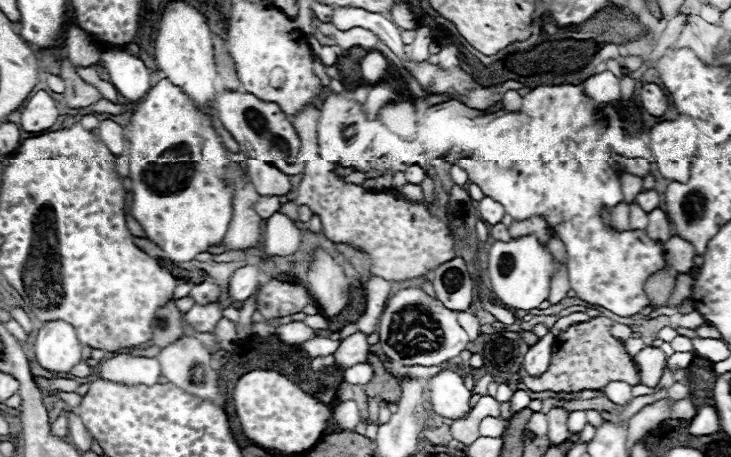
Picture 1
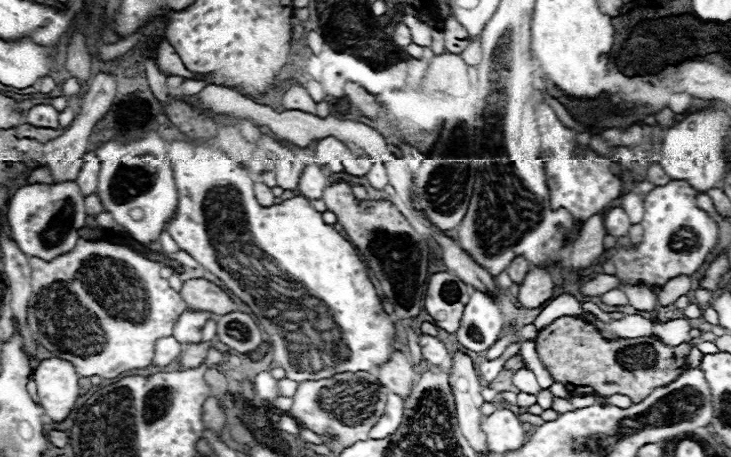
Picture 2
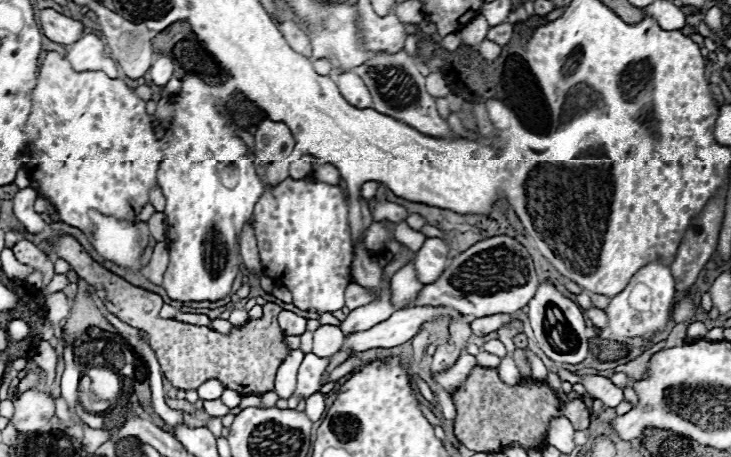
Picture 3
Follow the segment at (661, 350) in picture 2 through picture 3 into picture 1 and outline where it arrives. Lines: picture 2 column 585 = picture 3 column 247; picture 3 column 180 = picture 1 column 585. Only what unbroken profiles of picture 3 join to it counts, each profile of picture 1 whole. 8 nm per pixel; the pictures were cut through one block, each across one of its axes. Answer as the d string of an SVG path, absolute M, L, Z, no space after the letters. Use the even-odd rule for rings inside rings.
M598 316L588 322L580 322L570 326L566 332L556 336L558 352L554 352L554 358L548 366L548 370L540 378L530 378L527 372L520 366L520 378L532 392L580 392L580 390L596 390L604 388L610 382L628 382L630 386L640 384L638 368L632 360L632 356L626 352L624 344L608 334L608 318Z

